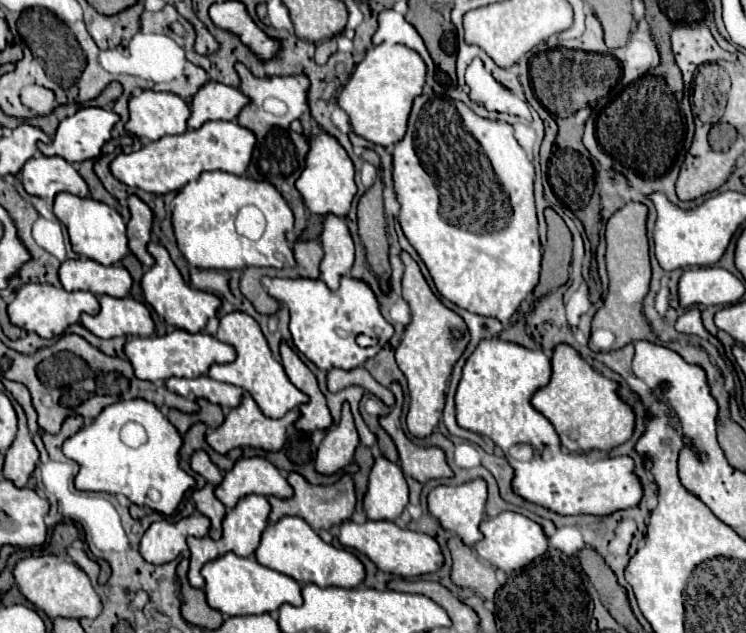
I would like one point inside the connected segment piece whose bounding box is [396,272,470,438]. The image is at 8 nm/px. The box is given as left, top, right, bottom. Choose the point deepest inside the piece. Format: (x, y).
(436, 337)

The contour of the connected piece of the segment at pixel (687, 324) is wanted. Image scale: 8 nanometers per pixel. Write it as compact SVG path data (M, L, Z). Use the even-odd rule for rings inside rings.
M698 308L686 310L678 320L676 320L676 330L682 334L694 334L700 338L712 338L710 332L702 324L701 312Z

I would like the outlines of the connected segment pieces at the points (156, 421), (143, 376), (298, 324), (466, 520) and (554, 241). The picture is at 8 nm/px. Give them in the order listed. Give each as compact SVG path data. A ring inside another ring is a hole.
M136 398L136 400L122 400L104 408L94 422L86 424L78 434L74 434L64 442L62 452L66 458L76 460L80 466L80 472L74 478L78 490L124 494L130 502L138 506L148 506L153 511L172 516L177 511L186 490L194 488L194 478L186 474L178 464L180 448L182 448L182 436L168 422L168 418L162 416L162 412L152 402Z
M174 328L170 334L164 334L164 336L132 337L124 346L124 354L130 360L134 374L140 380L148 380L148 382L168 380L172 376L198 378L208 374L208 368L212 364L228 364L228 362L234 362L236 358L236 352L230 344L216 340L206 332L190 334L180 328Z
M342 276L338 292L330 292L326 284L310 278L262 278L266 292L284 304L290 312L290 334L294 346L320 370L342 368L352 370L364 364L368 358L376 356L378 350L392 338L394 328L380 314L380 304L372 288L358 278ZM358 334L376 336L378 344L370 348L360 348L356 344Z
M476 478L472 482L464 482L458 486L436 486L428 494L428 510L440 522L442 528L456 532L464 544L474 546L484 534L480 532L480 522L484 518L484 504L486 504L486 482Z
M546 208L548 222L548 242L542 254L542 272L540 284L534 294L544 296L554 288L560 288L568 282L568 266L572 260L572 234L564 220L552 210Z

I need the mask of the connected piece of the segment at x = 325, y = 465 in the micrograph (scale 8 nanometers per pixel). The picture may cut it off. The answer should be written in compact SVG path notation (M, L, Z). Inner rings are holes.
M344 404L340 424L328 430L322 444L318 446L316 464L314 464L316 470L320 474L334 474L352 460L356 446L358 446L358 432L354 428L348 404Z

